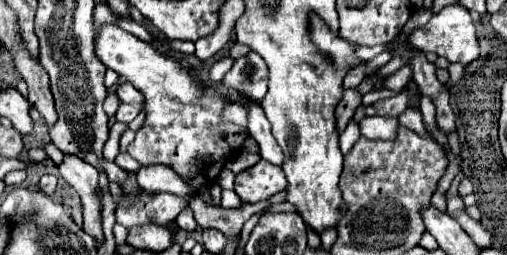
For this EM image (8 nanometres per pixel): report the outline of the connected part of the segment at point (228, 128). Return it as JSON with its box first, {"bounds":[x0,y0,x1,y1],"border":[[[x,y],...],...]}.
{"bounds":[94,25,248,191],"border":[[[118,25],[96,29],[94,49],[108,69],[114,69],[146,95],[146,121],[128,145],[128,153],[142,165],[164,163],[172,167],[196,191],[212,187],[224,163],[242,147],[248,135],[246,129],[220,121],[222,107],[228,99],[216,89],[198,89],[198,81],[188,67],[170,55],[158,53],[150,43],[140,41]]]}

